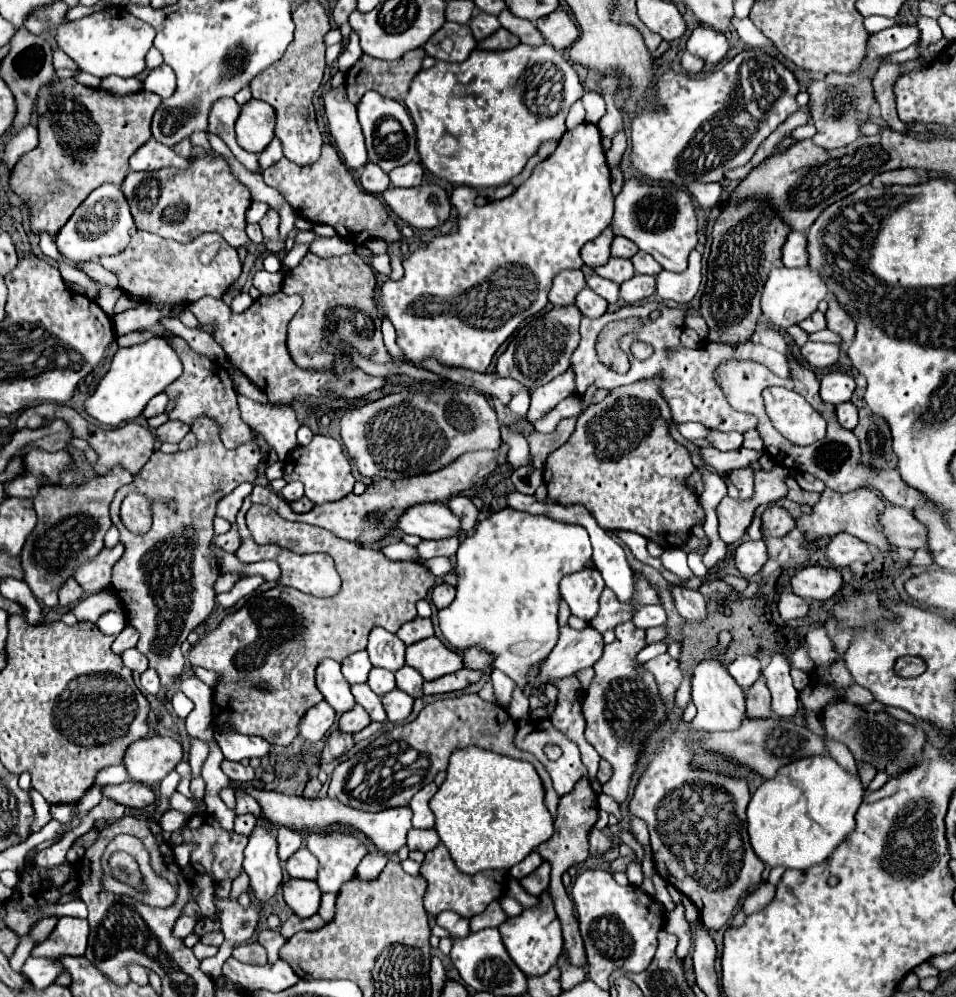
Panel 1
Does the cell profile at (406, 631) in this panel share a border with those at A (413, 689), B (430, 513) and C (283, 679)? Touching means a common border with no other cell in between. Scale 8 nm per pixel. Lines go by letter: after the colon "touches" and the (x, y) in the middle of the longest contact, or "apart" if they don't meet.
A: apart
B: apart
C: touches (405, 622)

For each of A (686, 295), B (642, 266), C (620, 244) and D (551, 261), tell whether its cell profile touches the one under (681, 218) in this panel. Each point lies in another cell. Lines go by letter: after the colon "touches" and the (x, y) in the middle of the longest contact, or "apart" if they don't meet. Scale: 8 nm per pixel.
A: touches (684, 269)
B: touches (652, 257)
C: touches (629, 239)
D: touches (613, 210)

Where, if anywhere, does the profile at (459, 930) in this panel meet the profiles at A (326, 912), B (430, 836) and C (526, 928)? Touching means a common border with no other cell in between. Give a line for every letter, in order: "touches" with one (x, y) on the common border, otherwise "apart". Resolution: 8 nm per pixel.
A: apart
B: apart
C: apart

